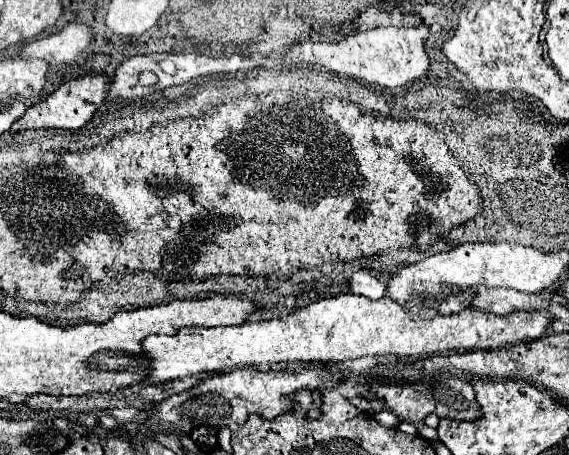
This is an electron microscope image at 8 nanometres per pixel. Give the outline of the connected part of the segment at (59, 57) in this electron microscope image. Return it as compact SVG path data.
M69 24L61 32L35 38L19 48L19 58L41 58L51 66L73 62L91 42L91 32L83 24Z

